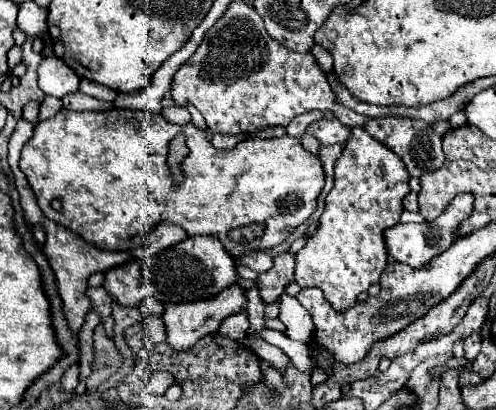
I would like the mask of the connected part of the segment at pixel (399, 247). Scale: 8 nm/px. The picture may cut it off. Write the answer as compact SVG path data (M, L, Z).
M457 195L449 207L445 209L445 213L441 217L437 217L435 221L425 221L425 223L409 223L409 225L403 225L403 223L397 223L389 229L385 229L383 237L385 237L385 247L387 247L387 255L393 259L393 261L399 261L399 263L407 263L411 267L425 267L435 255L439 255L441 251L449 249L451 243L455 241L455 227L457 223L461 223L463 219L469 217L469 211L473 211L473 195Z

